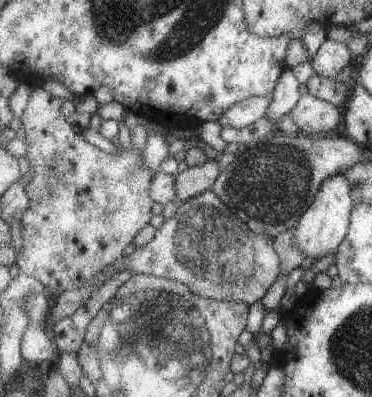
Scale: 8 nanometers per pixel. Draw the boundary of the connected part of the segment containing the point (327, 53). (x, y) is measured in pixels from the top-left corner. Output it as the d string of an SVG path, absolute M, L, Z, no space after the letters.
M327 39L312 63L317 74L328 79L336 79L347 66L352 64L354 57L349 44Z

